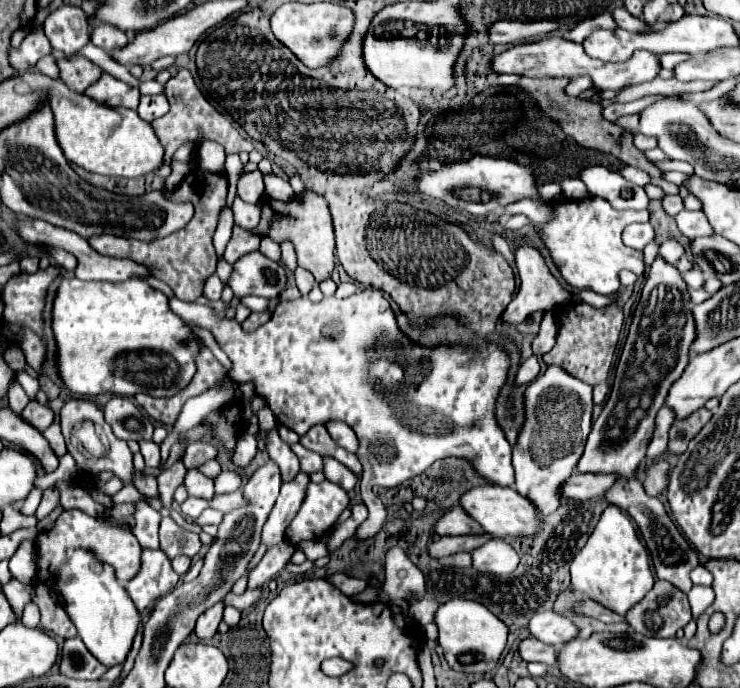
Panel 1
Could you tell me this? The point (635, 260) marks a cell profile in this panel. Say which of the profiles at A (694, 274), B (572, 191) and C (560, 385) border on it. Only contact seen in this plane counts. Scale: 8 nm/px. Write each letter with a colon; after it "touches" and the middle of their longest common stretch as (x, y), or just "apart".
A: apart
B: touches (576, 199)
C: apart

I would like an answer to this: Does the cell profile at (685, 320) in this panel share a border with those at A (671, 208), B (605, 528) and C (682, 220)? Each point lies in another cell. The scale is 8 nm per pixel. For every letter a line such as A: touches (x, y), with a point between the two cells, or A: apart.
A: apart
B: touches (638, 535)
C: apart

